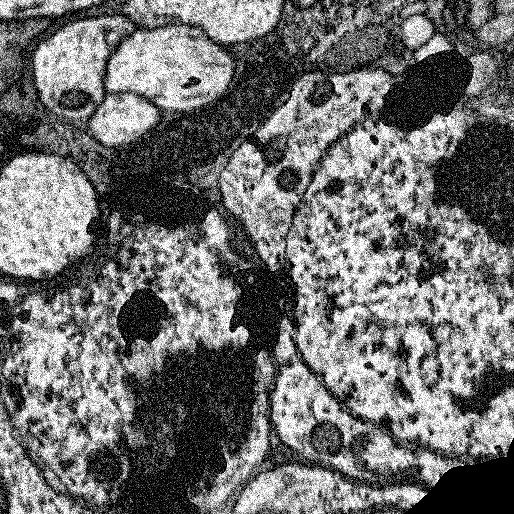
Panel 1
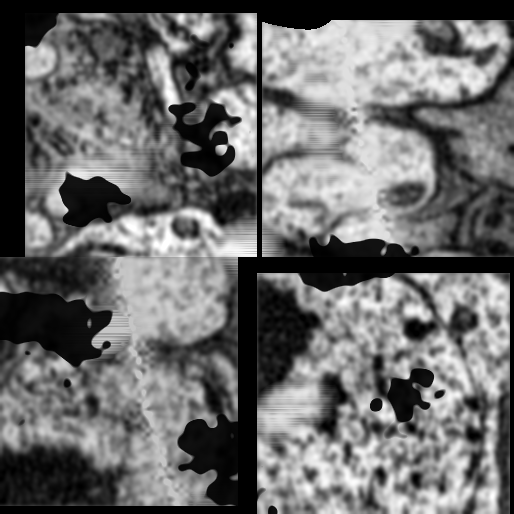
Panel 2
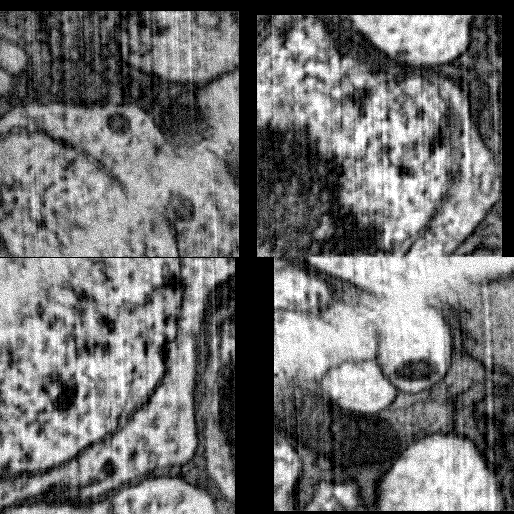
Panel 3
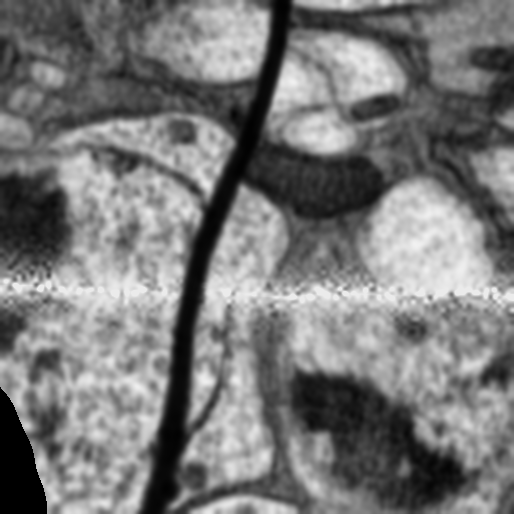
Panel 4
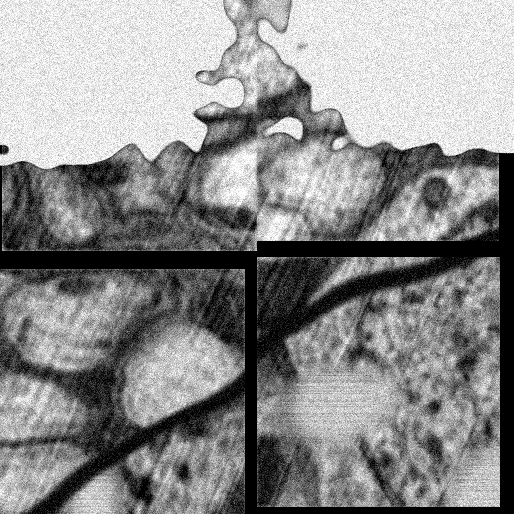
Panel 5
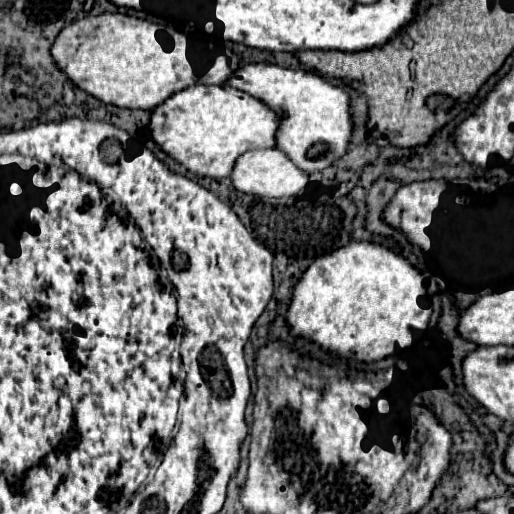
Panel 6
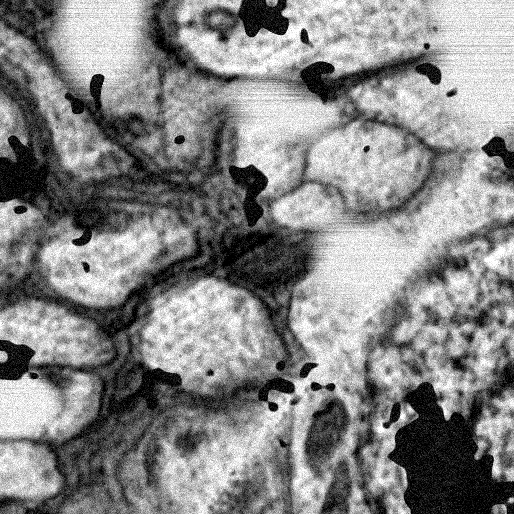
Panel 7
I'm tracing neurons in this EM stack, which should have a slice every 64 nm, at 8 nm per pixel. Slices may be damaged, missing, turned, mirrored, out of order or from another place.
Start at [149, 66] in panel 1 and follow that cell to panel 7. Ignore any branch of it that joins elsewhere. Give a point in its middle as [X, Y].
[376, 167]

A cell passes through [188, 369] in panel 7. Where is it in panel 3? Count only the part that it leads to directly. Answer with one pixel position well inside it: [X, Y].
[443, 499]

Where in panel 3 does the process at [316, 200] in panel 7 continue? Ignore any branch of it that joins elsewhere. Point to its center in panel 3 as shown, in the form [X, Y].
[358, 388]

